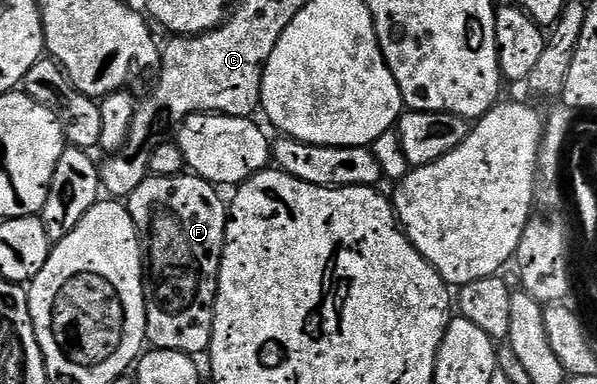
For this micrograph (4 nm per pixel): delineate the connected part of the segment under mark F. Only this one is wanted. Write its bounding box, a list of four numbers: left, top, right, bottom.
[128,172,228,355]

